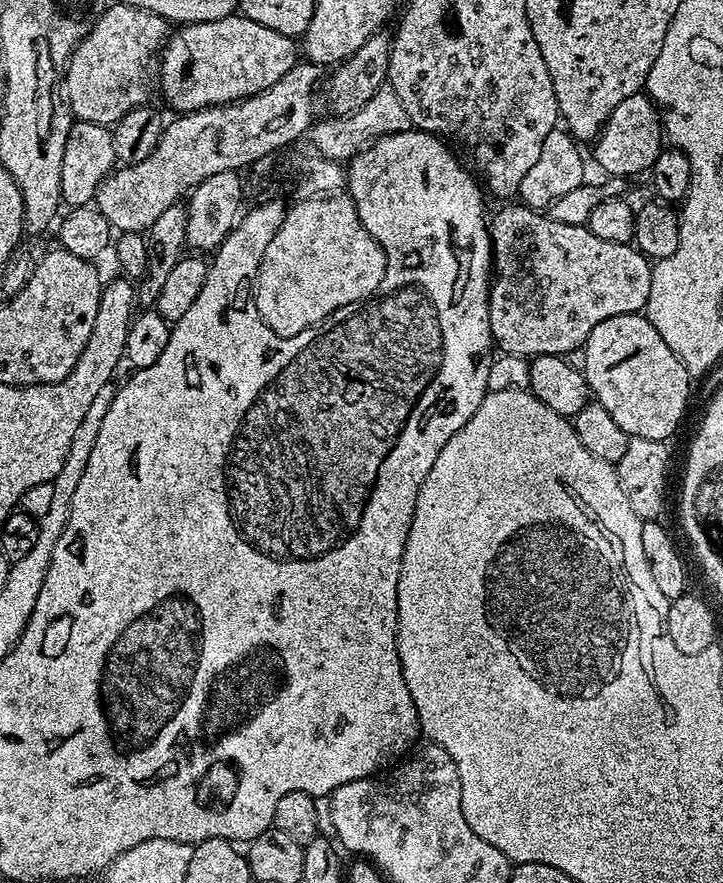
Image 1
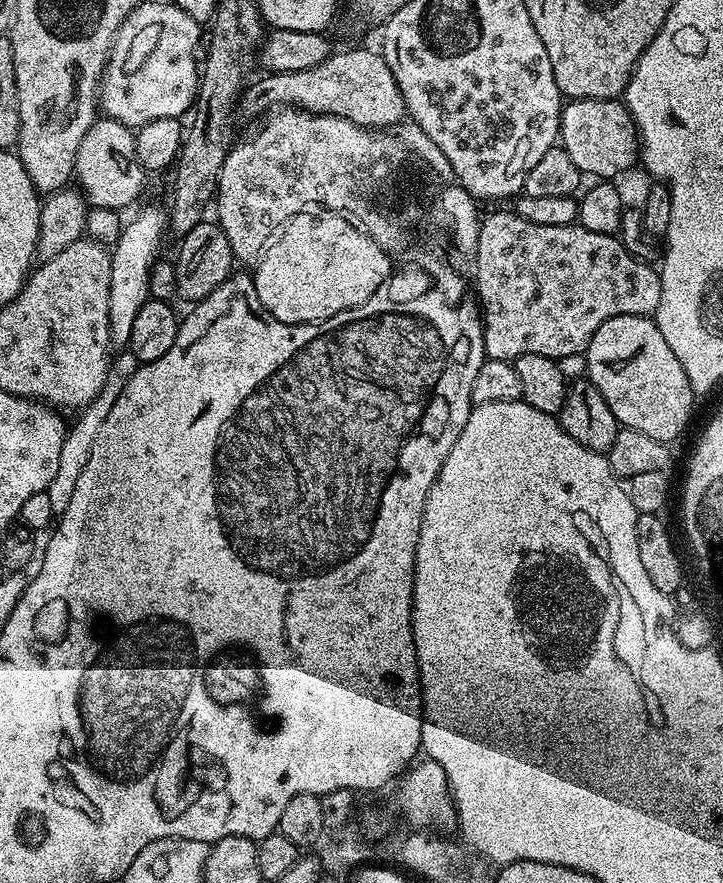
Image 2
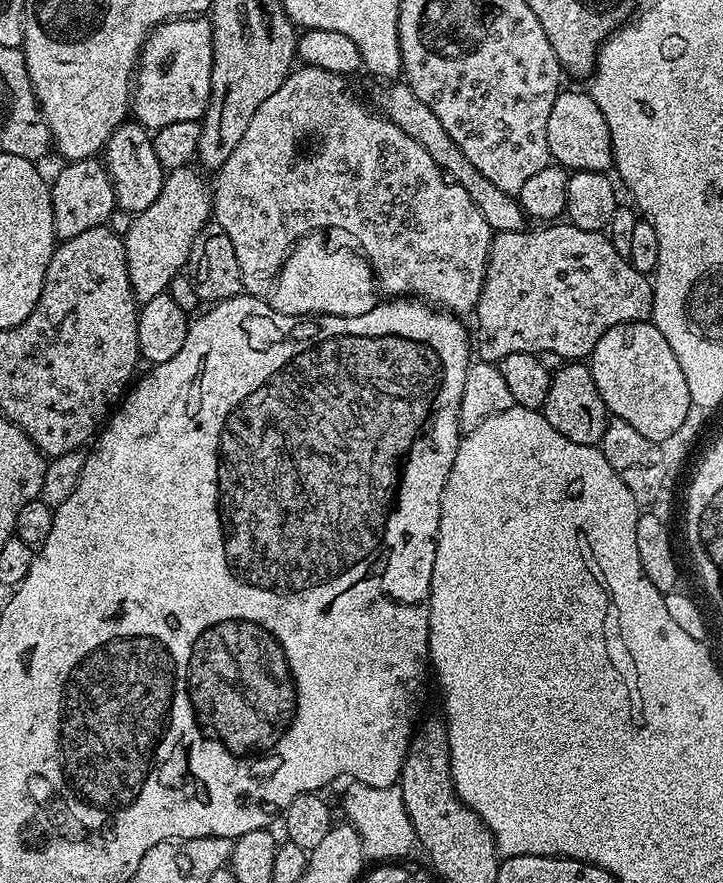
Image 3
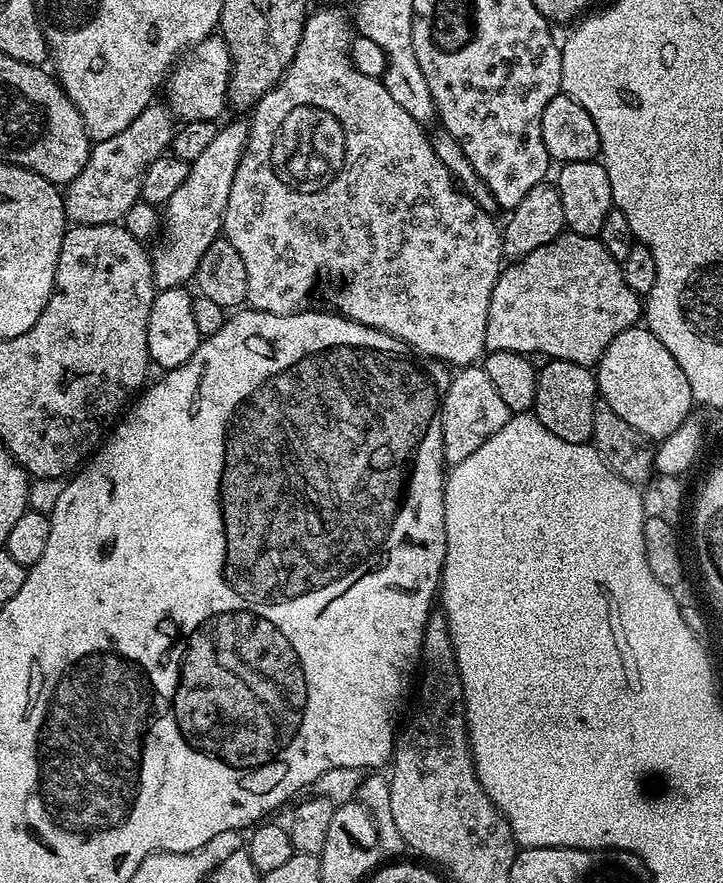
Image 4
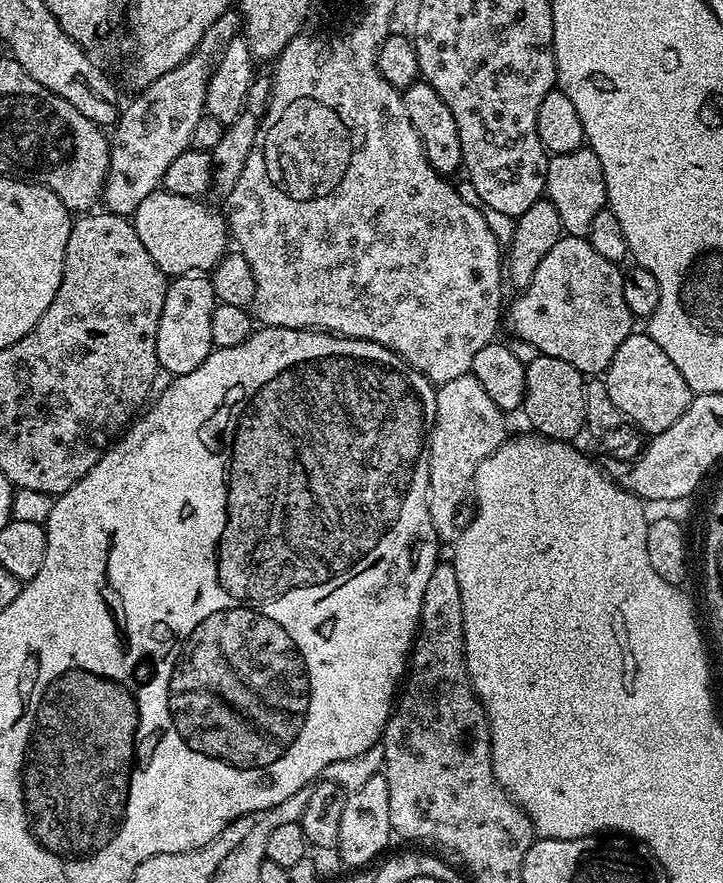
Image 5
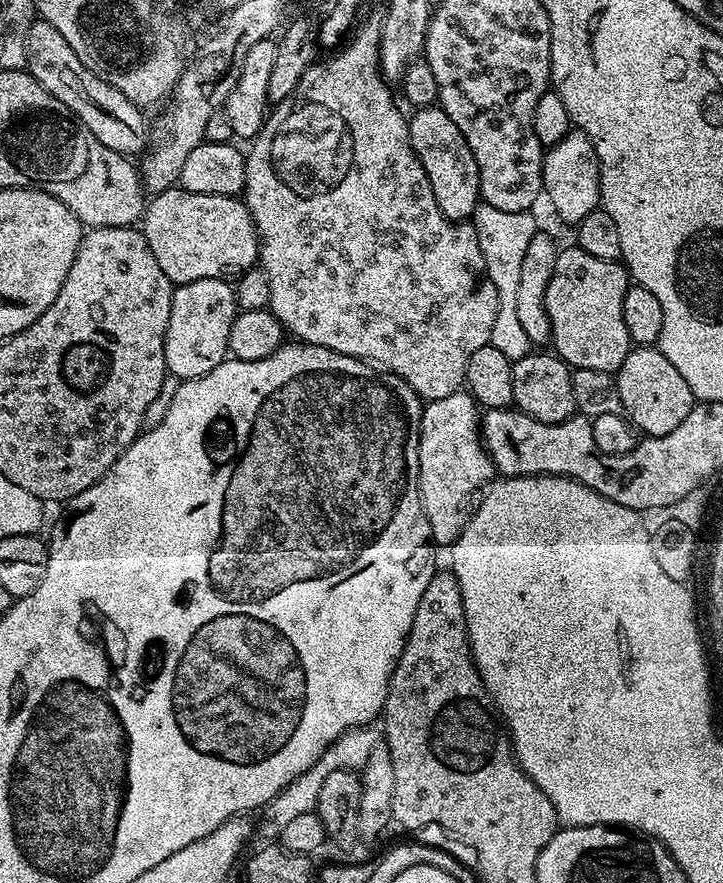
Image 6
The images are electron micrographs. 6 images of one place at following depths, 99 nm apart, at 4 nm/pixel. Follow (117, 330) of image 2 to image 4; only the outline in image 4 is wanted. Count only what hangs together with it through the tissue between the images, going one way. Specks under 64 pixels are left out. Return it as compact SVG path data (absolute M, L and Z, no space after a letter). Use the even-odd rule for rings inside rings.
M236 118L228 125L217 127L213 140L206 146L200 157L194 158L188 166L186 182L170 194L167 204L162 208L162 237L164 241L155 249L151 249L152 277L157 289L183 288L195 277L198 266L202 262L202 254L210 250L210 246L221 239L226 214L226 202L230 202L230 186L234 186L234 174L238 174L238 162L242 162L242 154L248 145L249 121L244 118Z

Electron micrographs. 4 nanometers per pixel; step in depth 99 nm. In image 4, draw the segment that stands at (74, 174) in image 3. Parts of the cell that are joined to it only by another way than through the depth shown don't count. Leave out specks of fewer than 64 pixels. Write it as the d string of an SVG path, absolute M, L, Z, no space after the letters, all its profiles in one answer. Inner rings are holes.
M153 102L126 126L126 130L114 134L114 138L95 141L82 174L63 189L65 217L73 225L120 224L126 210L141 199L148 166L171 149L173 131L171 111L163 103Z

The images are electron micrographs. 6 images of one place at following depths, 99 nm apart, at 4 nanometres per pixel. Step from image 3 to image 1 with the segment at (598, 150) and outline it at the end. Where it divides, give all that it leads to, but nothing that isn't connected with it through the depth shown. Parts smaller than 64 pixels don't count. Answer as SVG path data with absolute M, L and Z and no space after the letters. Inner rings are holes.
M643 91L635 92L630 98L626 98L622 102L618 102L618 106L614 106L614 114L610 114L610 118L604 123L603 130L594 141L596 147L596 164L602 171L608 172L612 178L629 178L628 176L636 176L639 172L647 173L651 169L652 164L658 158L661 148L665 147L666 137L662 127L662 113L656 107L651 96Z

